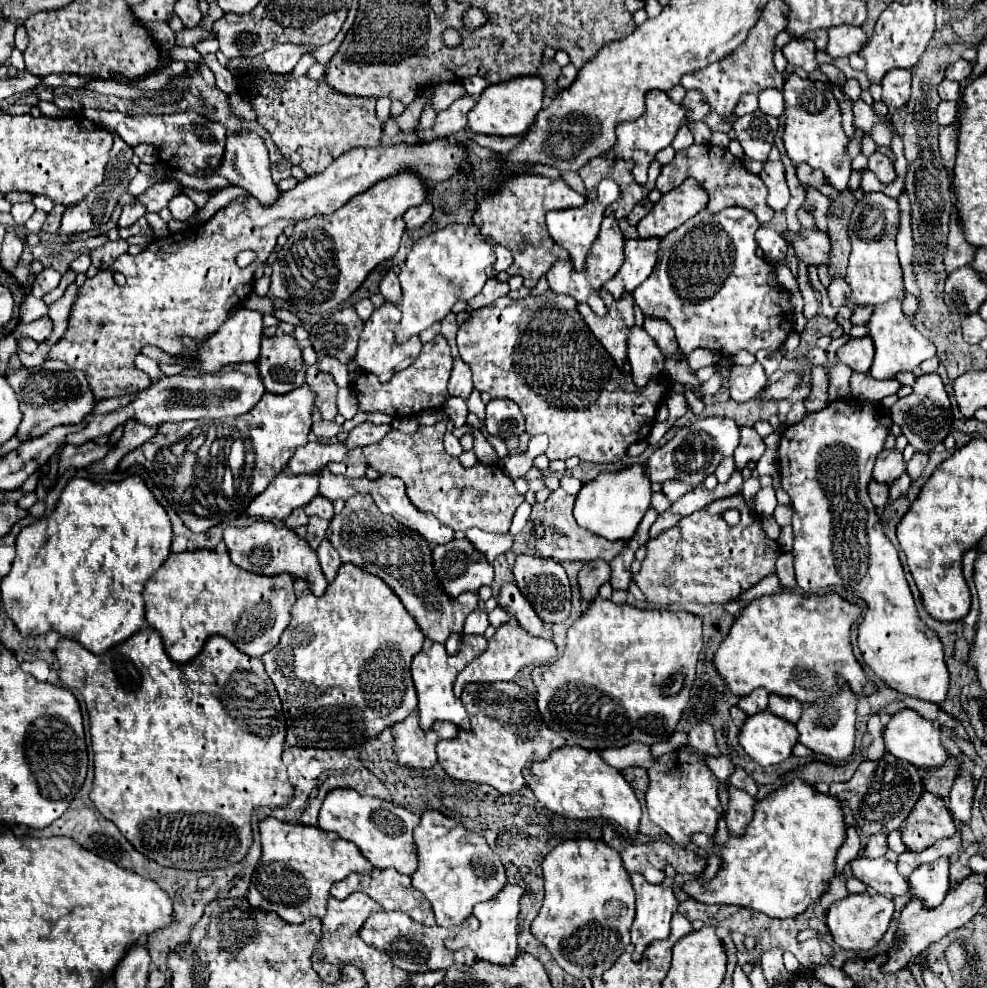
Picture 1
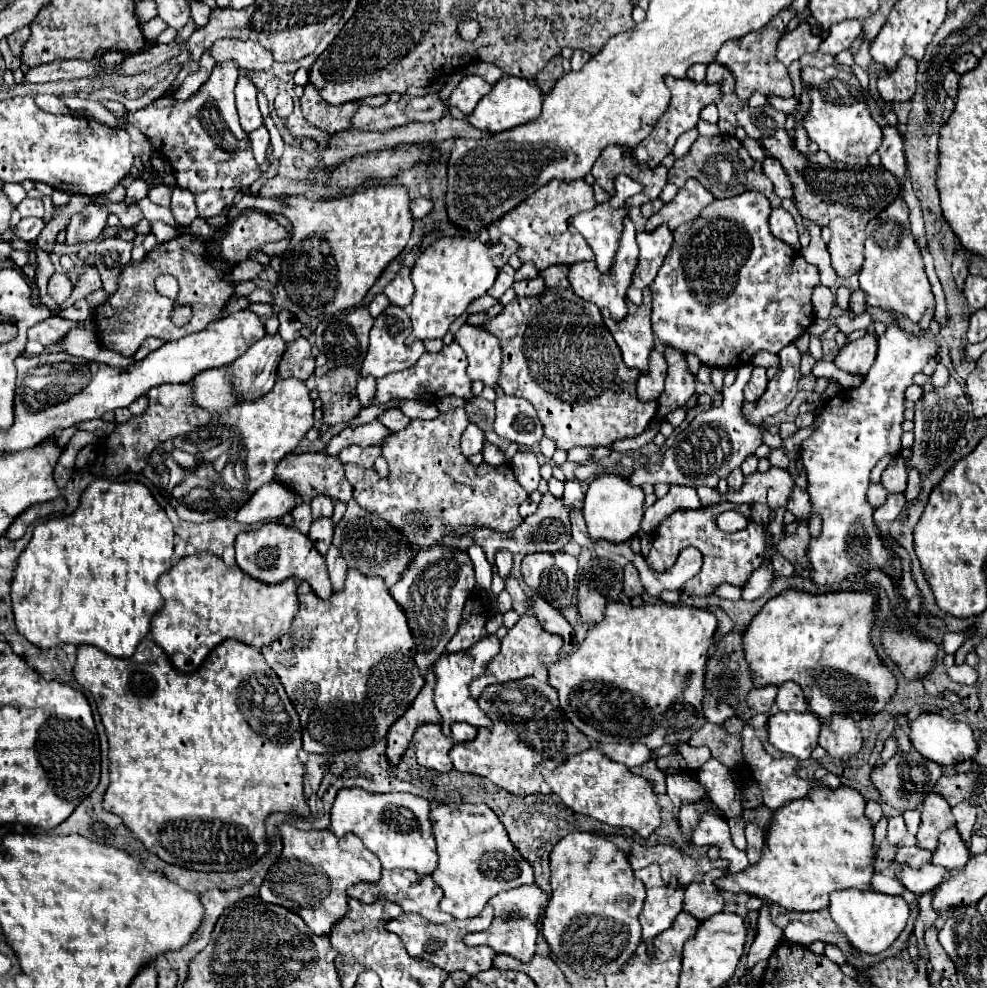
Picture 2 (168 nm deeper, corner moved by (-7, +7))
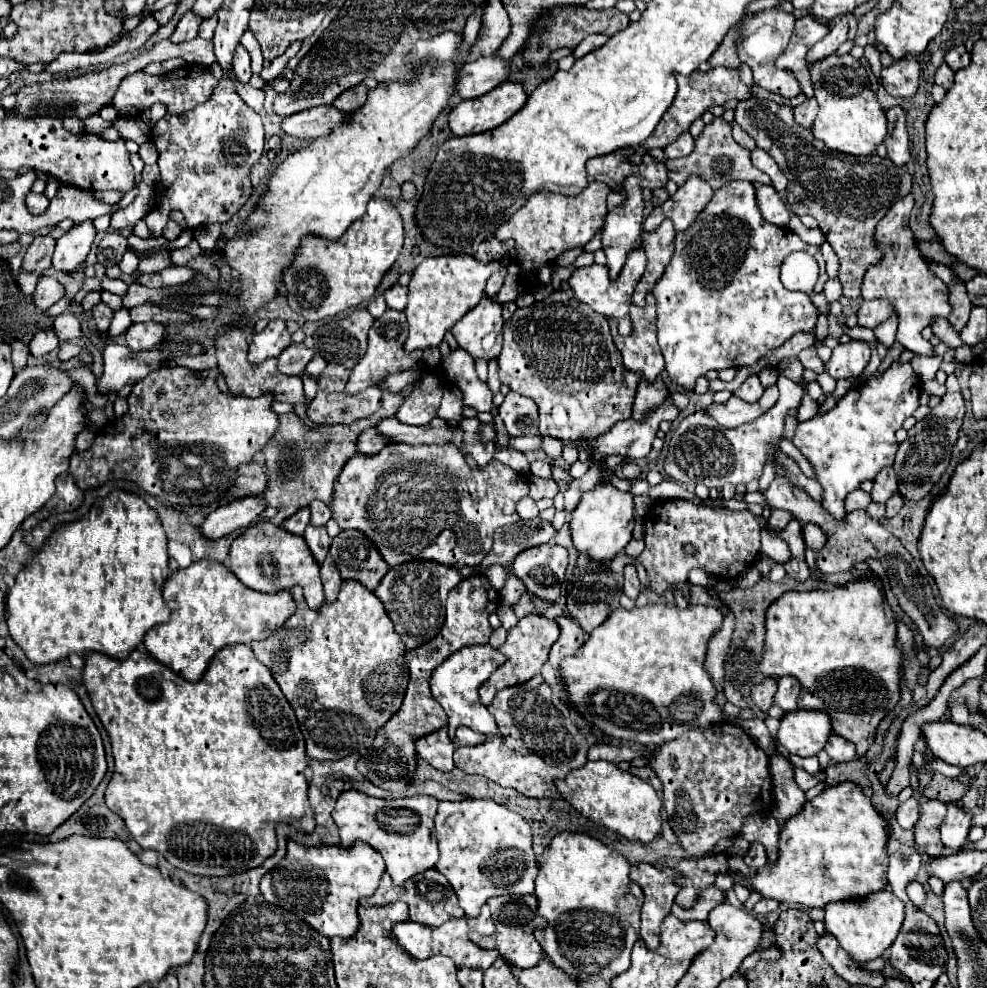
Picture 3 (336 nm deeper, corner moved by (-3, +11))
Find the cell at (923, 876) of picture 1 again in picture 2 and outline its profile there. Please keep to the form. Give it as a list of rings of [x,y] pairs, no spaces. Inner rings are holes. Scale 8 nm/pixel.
[[[955,828],[943,832],[939,838],[939,846],[933,852],[931,862],[935,866],[943,866],[945,870],[953,872],[953,870],[963,868],[967,864],[967,860],[969,860],[969,852],[967,852],[967,846],[963,844],[959,832]]]

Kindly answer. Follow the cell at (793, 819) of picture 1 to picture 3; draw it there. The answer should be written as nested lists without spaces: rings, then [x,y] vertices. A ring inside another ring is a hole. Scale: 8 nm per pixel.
[[[843,782],[833,788],[825,788],[823,794],[805,804],[805,810],[793,816],[781,828],[779,836],[779,858],[775,866],[761,868],[753,878],[735,876],[735,882],[759,892],[763,898],[773,898],[777,902],[801,904],[809,908],[825,908],[829,902],[849,902],[863,900],[867,894],[879,892],[887,886],[887,840],[889,822],[871,804],[869,796],[855,782]]]

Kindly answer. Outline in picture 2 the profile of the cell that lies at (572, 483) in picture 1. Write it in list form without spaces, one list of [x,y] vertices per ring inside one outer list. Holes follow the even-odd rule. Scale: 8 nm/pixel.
[[[575,478],[565,482],[565,494],[563,494],[565,504],[581,504],[583,494],[585,494],[585,484],[583,482],[579,482]]]

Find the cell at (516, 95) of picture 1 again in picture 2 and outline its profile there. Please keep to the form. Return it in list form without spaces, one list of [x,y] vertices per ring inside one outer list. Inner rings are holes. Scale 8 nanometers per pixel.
[[[503,76],[493,90],[481,98],[481,102],[475,106],[473,114],[467,116],[467,120],[479,128],[479,130],[491,130],[491,132],[503,132],[511,130],[521,124],[529,124],[539,118],[541,114],[541,102],[543,102],[543,92],[539,90],[537,84],[525,80],[525,78],[515,78],[515,76]]]

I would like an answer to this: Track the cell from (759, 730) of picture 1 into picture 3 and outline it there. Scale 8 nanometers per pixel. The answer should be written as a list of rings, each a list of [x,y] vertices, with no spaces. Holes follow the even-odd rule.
[[[853,580],[845,586],[833,590],[813,590],[813,592],[785,592],[767,614],[767,638],[765,654],[761,660],[761,672],[767,676],[795,676],[801,682],[799,708],[787,712],[781,720],[777,732],[777,744],[787,750],[787,754],[815,756],[825,748],[829,734],[843,736],[857,746],[857,756],[865,756],[875,740],[879,722],[901,698],[901,666],[903,652],[897,648],[897,620],[885,600],[883,586],[879,580]]]

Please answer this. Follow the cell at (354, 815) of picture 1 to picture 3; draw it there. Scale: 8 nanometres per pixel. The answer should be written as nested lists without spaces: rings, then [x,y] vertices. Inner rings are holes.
[[[359,790],[343,792],[333,810],[333,820],[339,826],[341,844],[353,846],[357,840],[373,846],[387,862],[387,872],[397,886],[403,886],[411,876],[435,868],[439,850],[433,834],[433,818],[437,814],[439,800],[433,796],[411,796],[399,800],[381,800],[365,796]]]

